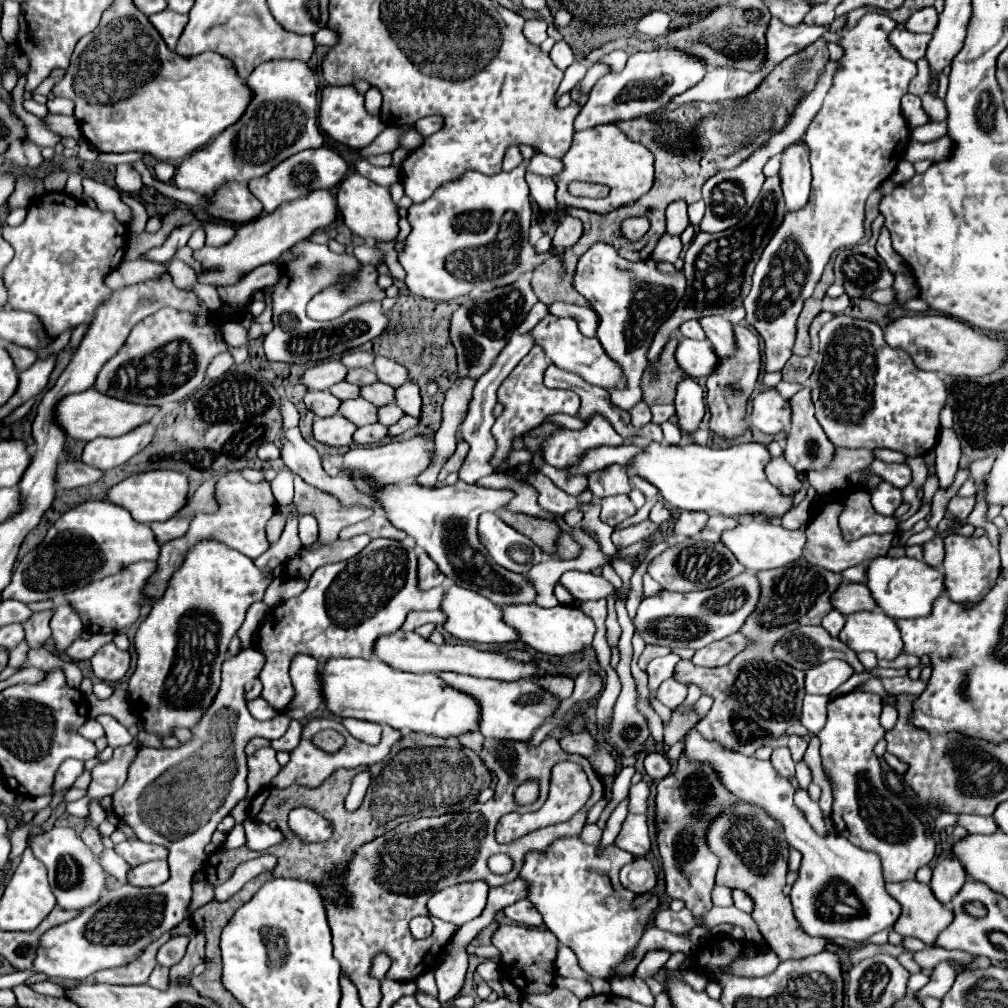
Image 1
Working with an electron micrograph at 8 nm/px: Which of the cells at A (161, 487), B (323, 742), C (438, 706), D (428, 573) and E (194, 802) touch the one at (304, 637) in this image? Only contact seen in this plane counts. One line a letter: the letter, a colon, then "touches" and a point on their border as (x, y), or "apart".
A: apart
B: apart
C: touches (346, 657)
D: touches (416, 574)
E: touches (264, 659)

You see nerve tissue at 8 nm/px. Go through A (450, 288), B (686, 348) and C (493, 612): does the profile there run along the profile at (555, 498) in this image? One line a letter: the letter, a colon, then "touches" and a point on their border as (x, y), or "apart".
A: apart
B: apart
C: apart

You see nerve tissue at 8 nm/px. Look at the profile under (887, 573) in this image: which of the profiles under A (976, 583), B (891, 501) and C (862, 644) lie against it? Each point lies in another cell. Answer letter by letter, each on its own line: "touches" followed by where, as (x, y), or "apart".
A: touches (944, 579)
B: apart
C: touches (887, 614)

